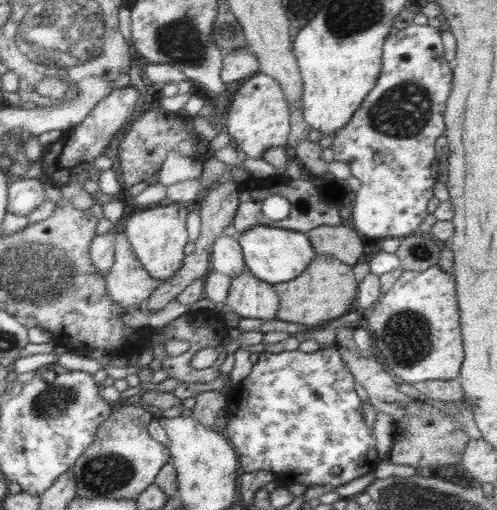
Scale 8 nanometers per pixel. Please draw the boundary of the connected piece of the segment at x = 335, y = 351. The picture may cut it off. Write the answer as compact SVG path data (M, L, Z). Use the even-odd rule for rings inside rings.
M337 344L315 353L299 350L259 353L248 377L230 385L224 407L227 415L224 434L239 455L240 472L272 471L287 484L302 484L308 488L321 485L337 488L372 472L378 465L379 451L372 430L364 422L363 403L354 390L354 382ZM334 467L341 467L340 474L332 474Z

